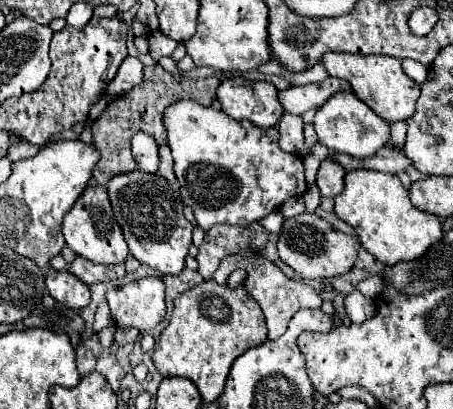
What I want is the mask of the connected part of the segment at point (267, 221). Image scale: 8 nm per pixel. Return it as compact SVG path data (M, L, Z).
M279 210L267 214L263 220L259 220L259 224L263 224L263 228L267 232L273 232L273 234L279 234L281 232L281 226L283 226L283 214Z

